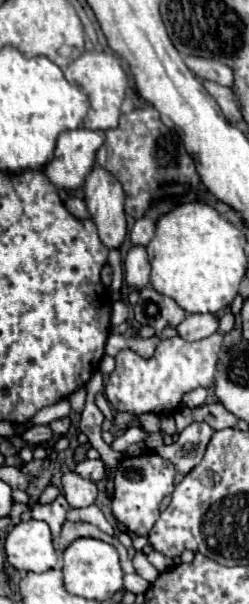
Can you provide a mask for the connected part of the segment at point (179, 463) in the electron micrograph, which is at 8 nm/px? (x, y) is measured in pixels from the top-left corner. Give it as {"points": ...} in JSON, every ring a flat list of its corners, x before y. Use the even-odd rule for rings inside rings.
{"points":[[196,423,196,425,188,425,178,435,174,445,164,445,160,433,152,433,146,439,146,445,160,457,166,457,180,473,186,475,192,467,196,467,202,461,206,445,212,435,214,429,208,423]]}

